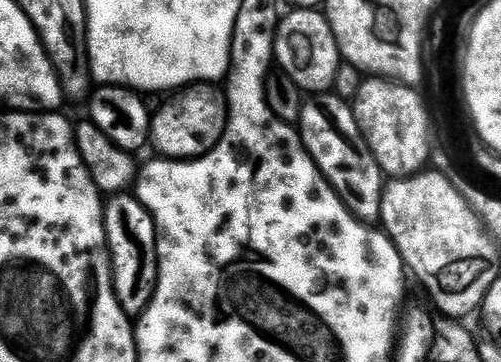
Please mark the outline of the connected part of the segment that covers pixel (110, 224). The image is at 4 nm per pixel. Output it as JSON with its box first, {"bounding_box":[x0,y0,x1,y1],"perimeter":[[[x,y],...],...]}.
{"bounding_box":[105,192,157,320],"perimeter":[[[122,192],[106,201],[105,231],[113,264],[115,296],[123,312],[136,320],[151,304],[157,287],[157,225],[153,223],[149,209],[136,196]]]}

